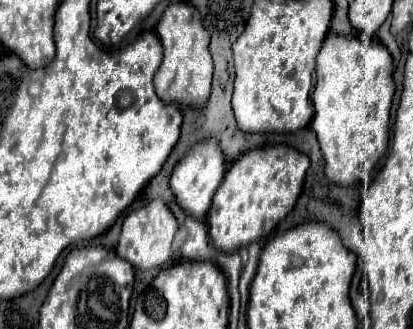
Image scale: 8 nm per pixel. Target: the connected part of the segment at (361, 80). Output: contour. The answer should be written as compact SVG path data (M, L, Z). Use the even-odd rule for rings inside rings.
M328 36L316 58L316 88L312 94L314 118L312 130L318 136L320 150L326 162L326 176L342 186L358 183L366 172L371 172L378 160L388 152L390 143L390 110L394 98L394 64L384 44L376 38L358 36Z

